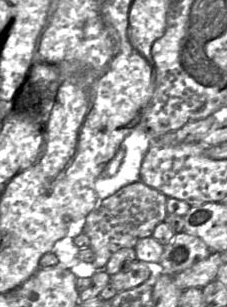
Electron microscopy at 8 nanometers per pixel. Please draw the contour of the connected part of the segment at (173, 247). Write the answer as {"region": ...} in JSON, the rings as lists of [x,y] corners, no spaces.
{"region":[[[178,232],[164,246],[159,263],[153,267],[153,275],[164,273],[175,276],[211,254],[210,248],[197,236]]]}

